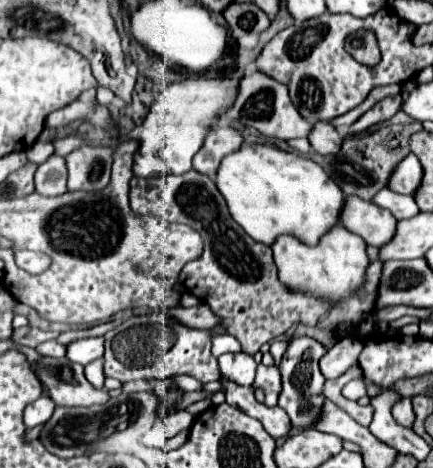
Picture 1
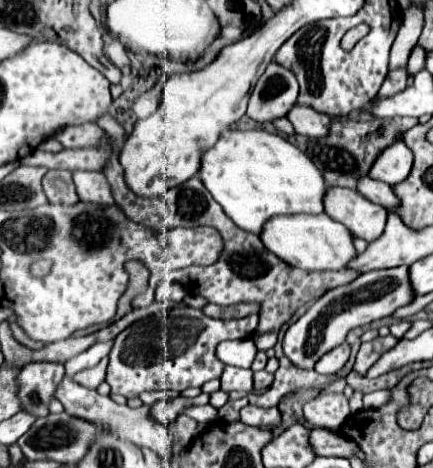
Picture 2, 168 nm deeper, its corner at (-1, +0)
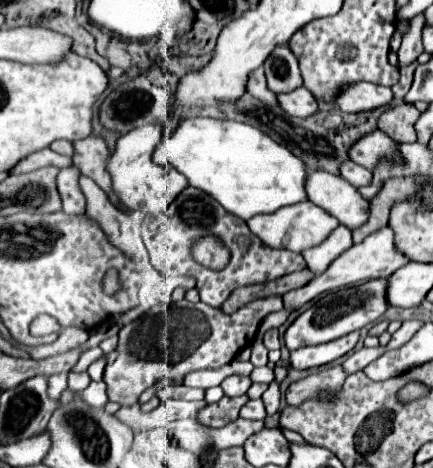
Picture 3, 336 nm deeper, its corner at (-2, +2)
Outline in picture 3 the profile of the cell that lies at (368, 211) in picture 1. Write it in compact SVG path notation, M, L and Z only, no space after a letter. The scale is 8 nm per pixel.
M310 172L306 180L308 200L338 218L340 224L354 230L368 222L370 202L340 176L328 172Z

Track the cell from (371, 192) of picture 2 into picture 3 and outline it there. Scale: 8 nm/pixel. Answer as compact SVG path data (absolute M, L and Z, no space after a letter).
M344 162L342 168L340 168L340 176L350 182L352 186L356 188L362 188L362 186L368 186L372 182L372 172L354 164L354 162Z

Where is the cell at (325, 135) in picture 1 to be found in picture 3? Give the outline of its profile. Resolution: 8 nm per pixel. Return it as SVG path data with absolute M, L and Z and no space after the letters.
M304 86L296 88L290 94L278 94L278 102L286 114L296 116L296 118L308 118L318 112L316 98Z

